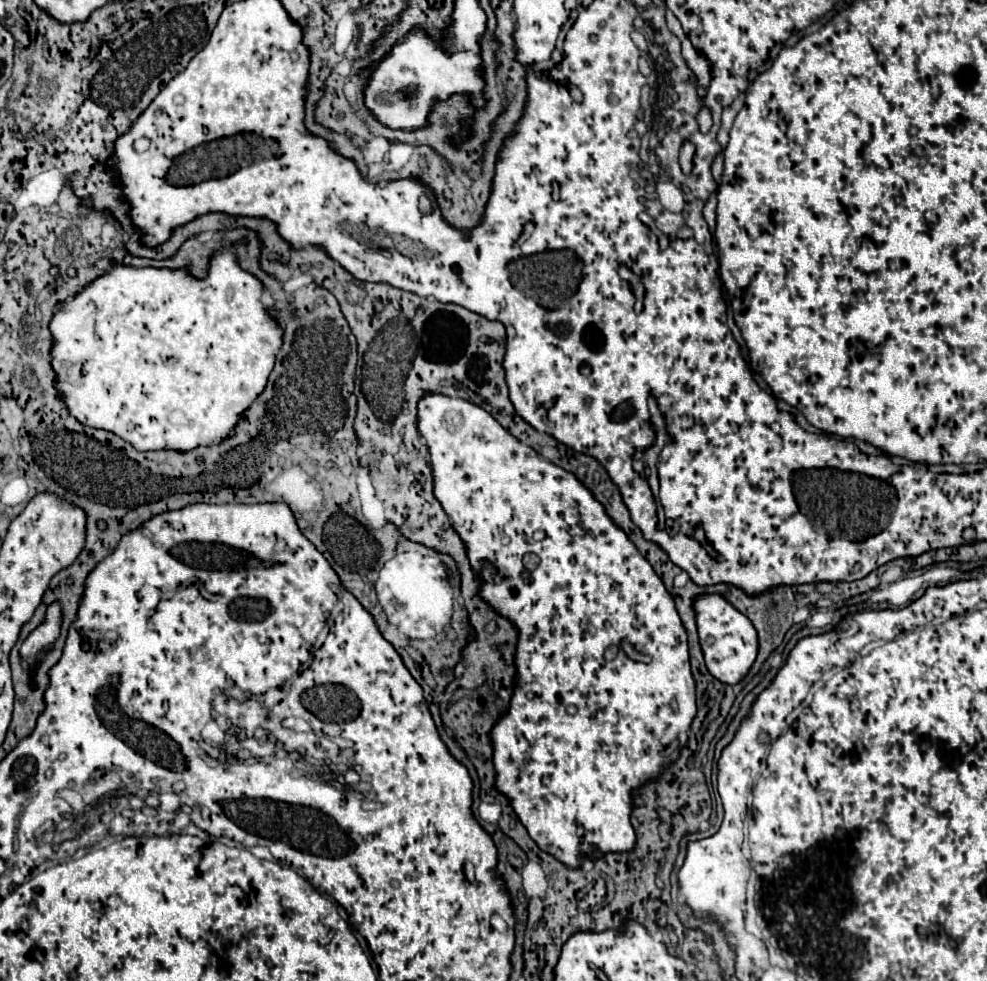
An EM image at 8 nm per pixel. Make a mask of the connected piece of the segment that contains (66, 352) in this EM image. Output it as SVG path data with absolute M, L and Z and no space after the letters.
M237 241L231 247L223 247L215 251L209 259L209 271L203 279L197 279L189 273L189 267L183 269L155 269L155 267L131 267L131 265L121 265L117 261L111 263L111 267L87 283L75 297L69 301L57 303L55 305L55 315L51 317L49 331L53 337L51 345L51 367L55 371L55 389L59 393L59 399L65 403L69 413L83 425L95 427L95 429L105 429L115 435L119 435L123 441L131 443L137 451L161 451L161 449L171 449L171 451L191 451L201 445L213 445L229 439L233 435L235 425L243 419L245 409L251 407L251 403L261 395L261 391L267 385L267 379L273 371L275 365L275 355L279 353L283 345L283 325L277 321L275 315L269 313L269 305L263 305L261 297L265 293L263 283L241 269L239 259L237 259L237 249L243 247L245 241Z

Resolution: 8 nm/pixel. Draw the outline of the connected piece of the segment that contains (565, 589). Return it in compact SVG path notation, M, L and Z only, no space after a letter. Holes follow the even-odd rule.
M425 395L419 401L419 433L427 441L429 447L429 459L433 467L433 479L435 479L435 497L441 501L445 513L453 521L453 529L461 535L461 539L467 545L467 555L477 569L481 577L481 597L503 617L509 617L515 621L521 637L517 641L517 693L513 693L513 705L509 707L509 713L501 717L501 721L493 727L491 741L493 741L493 765L497 769L497 789L505 793L515 809L515 813L521 817L521 823L529 831L531 839L539 845L541 851L551 853L555 859L569 867L579 867L581 857L579 853L591 853L595 849L613 849L613 851L629 851L635 845L635 831L631 827L629 815L633 809L631 803L631 789L637 789L649 779L655 779L659 775L659 767L665 761L663 749L671 741L681 741L681 747L687 743L689 725L697 713L695 707L695 681L691 677L691 665L689 665L689 651L687 651L687 633L681 625L681 619L677 615L675 603L671 593L667 593L663 581L657 577L653 567L637 547L631 543L631 539L625 535L623 529L619 529L611 517L607 515L605 507L595 499L595 495L569 471L553 465L551 461L543 459L537 451L515 439L509 431L505 431L485 409L459 399L459 397L445 397L445 395ZM527 553L535 553L539 557L539 565L533 571L527 571L523 565L523 557ZM621 641L627 641L633 645L639 653L645 653L651 657L649 663L631 661L625 653L619 653L613 661L603 659L603 651L613 643L619 645ZM577 827L585 829L583 839L577 837Z

